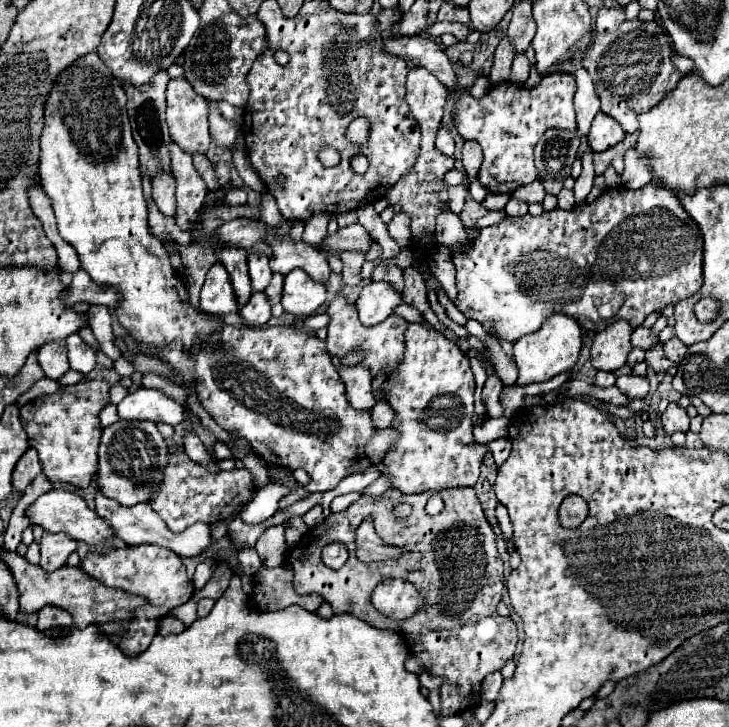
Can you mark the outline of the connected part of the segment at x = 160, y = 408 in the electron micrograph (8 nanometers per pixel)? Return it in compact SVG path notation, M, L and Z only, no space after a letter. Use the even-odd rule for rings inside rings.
M144 386L128 394L116 408L120 420L150 420L170 426L178 426L184 422L184 408L178 402L170 400L158 390L150 390Z

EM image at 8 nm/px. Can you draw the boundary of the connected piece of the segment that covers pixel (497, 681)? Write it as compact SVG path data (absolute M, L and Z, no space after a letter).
M492 672L488 674L488 678L482 682L482 698L484 700L490 700L490 698L496 698L498 696L498 690L502 686L502 676L500 672Z

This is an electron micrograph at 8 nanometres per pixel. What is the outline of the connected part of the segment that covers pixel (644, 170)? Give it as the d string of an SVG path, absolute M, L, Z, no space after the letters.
M628 150L624 154L626 168L622 174L622 186L628 190L640 190L642 186L650 184L650 166L646 158L640 158L636 150Z

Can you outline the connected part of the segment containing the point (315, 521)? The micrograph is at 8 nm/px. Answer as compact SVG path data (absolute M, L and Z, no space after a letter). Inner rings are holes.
M314 506L314 508L310 508L310 510L302 516L302 520L304 520L310 528L322 524L322 506Z

